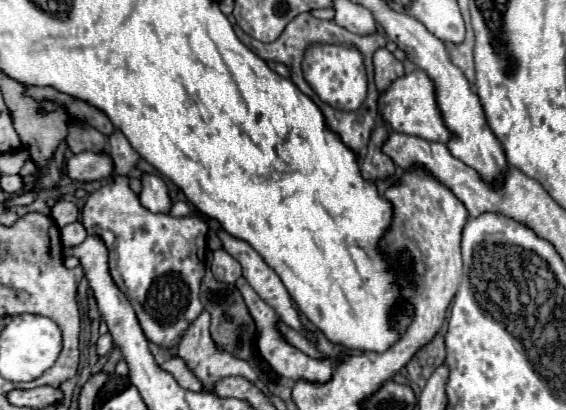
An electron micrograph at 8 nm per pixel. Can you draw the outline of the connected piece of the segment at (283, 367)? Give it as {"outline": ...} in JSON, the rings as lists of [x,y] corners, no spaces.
{"outline":[[[240,278],[240,280],[236,282],[236,286],[240,288],[240,292],[242,292],[242,296],[244,296],[244,302],[248,304],[248,310],[250,310],[250,314],[252,314],[252,318],[254,318],[258,330],[260,330],[260,338],[258,338],[260,356],[272,366],[272,370],[274,370],[278,376],[284,376],[284,378],[294,380],[294,382],[296,382],[296,380],[304,380],[304,382],[312,382],[312,384],[326,384],[326,382],[330,382],[330,380],[332,380],[332,374],[334,374],[332,362],[330,362],[330,360],[312,360],[312,358],[308,358],[306,354],[302,354],[298,348],[292,348],[292,346],[280,336],[280,332],[276,330],[276,322],[278,322],[276,312],[252,290],[252,286],[250,286],[244,278]]]}

